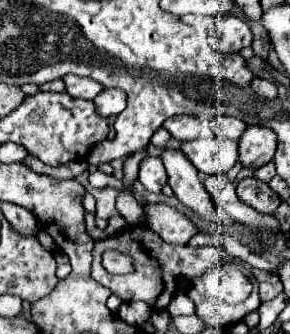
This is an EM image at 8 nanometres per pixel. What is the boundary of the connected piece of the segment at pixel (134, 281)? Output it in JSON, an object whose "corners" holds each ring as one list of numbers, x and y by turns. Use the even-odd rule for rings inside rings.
{"corners":[[134,226,134,228,126,228,124,232,98,240,94,244,94,262,92,262,92,278,96,282,100,282,102,286,114,288,116,286,116,296,120,296,124,302,136,302,142,300,146,302,152,310,164,310,170,304,170,298,176,290,176,280,178,278,196,278,202,276,202,272,206,272,208,268,214,268,216,264,222,264,222,254,218,248,214,246,206,246,206,248,192,248,188,244,178,246,178,244,168,244,164,240,160,240,160,236,156,236,152,230,148,230,146,226],[104,250,118,250,124,254,130,254,134,258,136,264,136,272,126,274,126,276,112,276,104,270,102,266,102,252]]}

